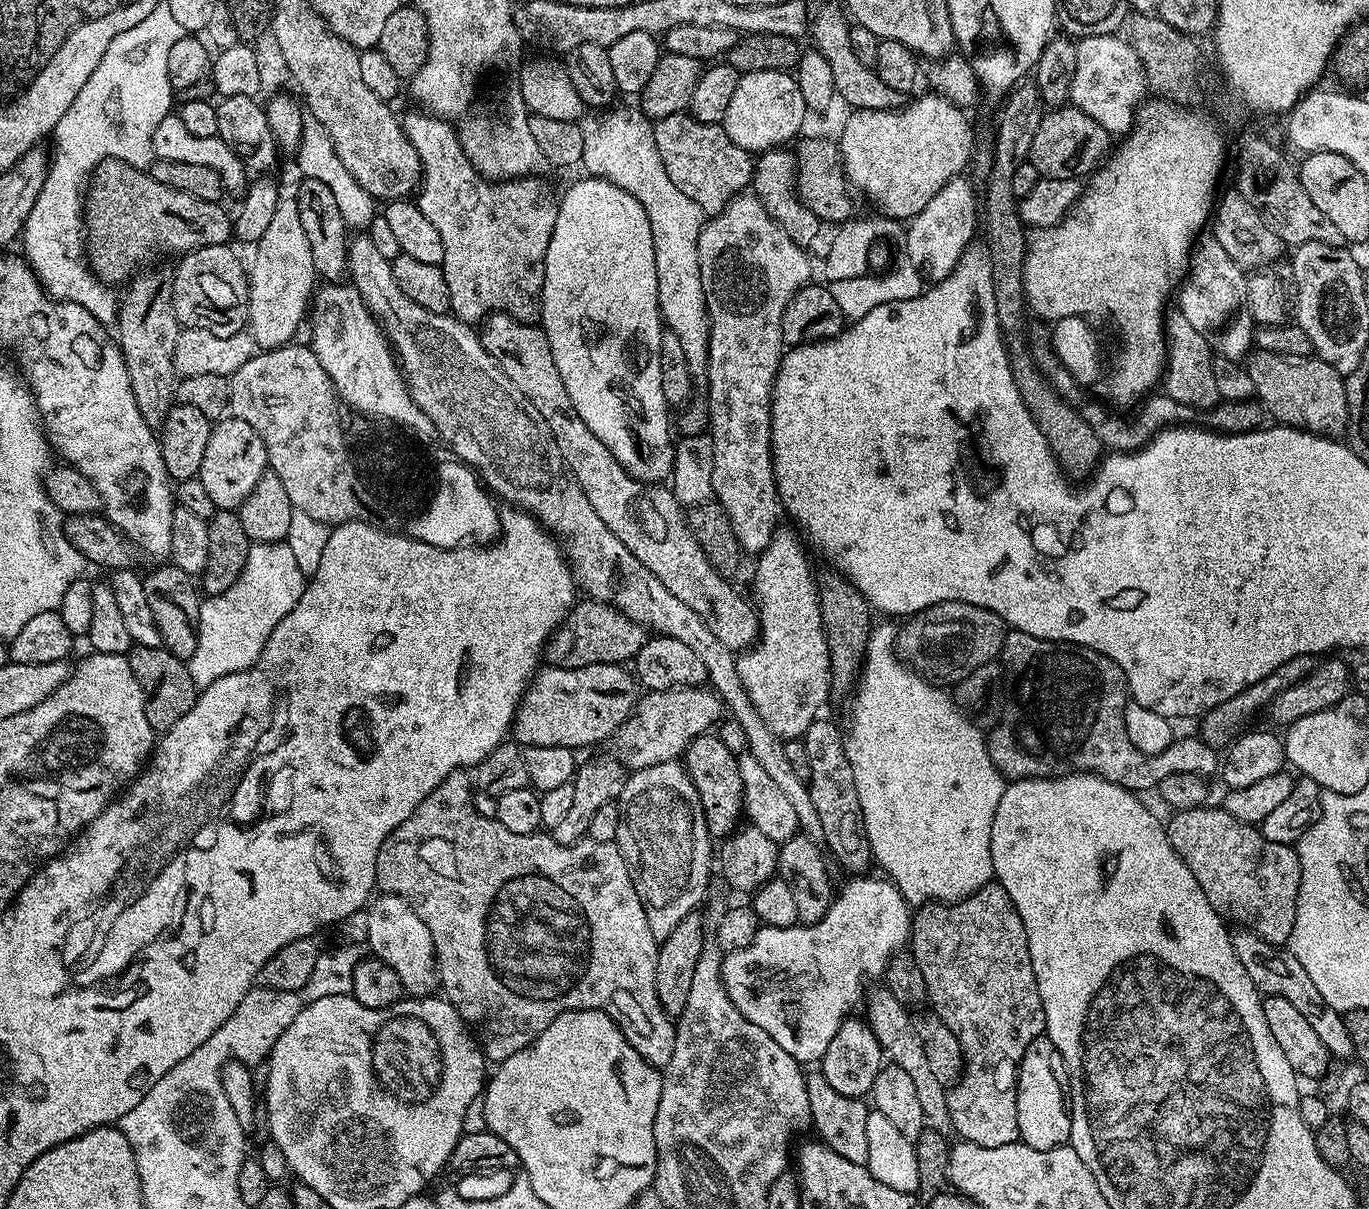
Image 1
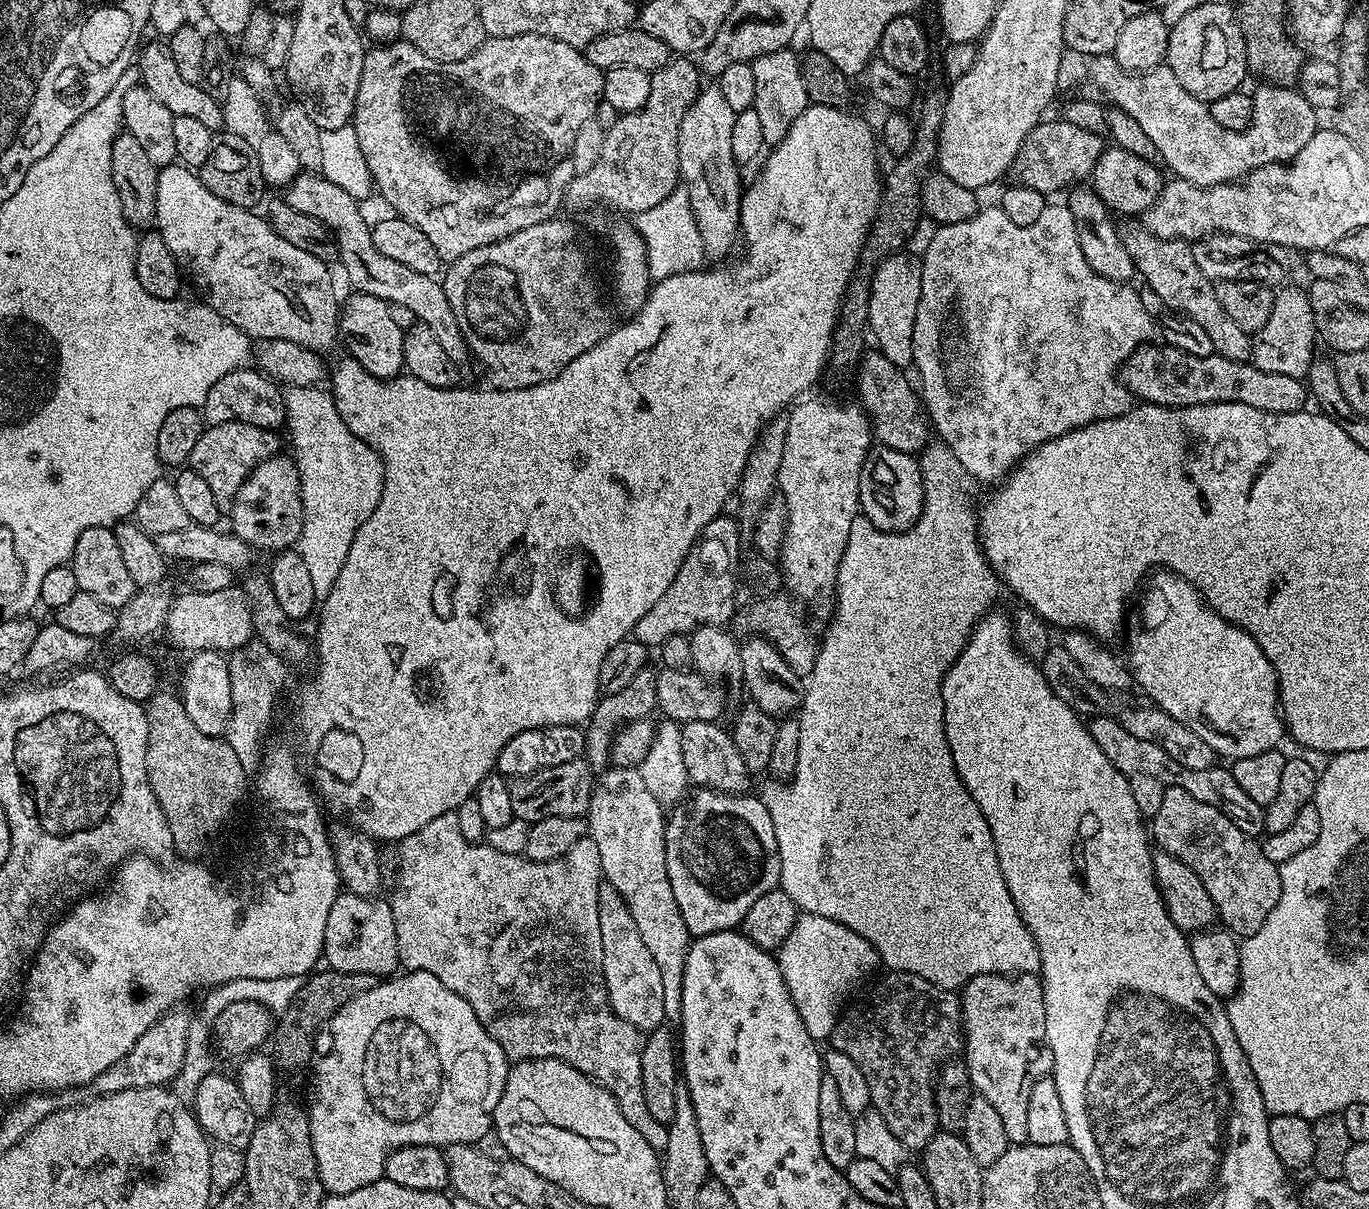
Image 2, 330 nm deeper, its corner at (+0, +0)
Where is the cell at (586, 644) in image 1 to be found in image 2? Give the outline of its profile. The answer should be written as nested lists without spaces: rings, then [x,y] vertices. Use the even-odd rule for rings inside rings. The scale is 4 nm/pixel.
[[[728,514],[717,516],[704,527],[704,537],[697,540],[694,547],[686,554],[674,582],[670,582],[670,590],[666,590],[666,594],[662,594],[662,598],[658,598],[658,602],[654,602],[654,606],[650,606],[650,610],[646,610],[642,618],[638,618],[638,626],[634,633],[635,640],[649,646],[659,646],[662,642],[666,642],[666,638],[688,636],[695,628],[700,628],[704,624],[724,626],[733,619],[738,608],[738,603],[736,604],[736,580],[738,584],[736,559],[740,556],[739,542],[741,543],[737,532],[737,521],[733,517],[731,520]]]

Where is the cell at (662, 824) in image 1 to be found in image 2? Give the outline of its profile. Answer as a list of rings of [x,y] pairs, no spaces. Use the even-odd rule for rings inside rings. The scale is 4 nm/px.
[[[611,886],[600,889],[598,926],[602,930],[602,970],[608,991],[608,1005],[620,1018],[645,1034],[661,1027],[665,1023],[662,974],[650,950],[646,950],[646,942],[642,942],[642,934],[638,934],[638,926],[627,901]]]

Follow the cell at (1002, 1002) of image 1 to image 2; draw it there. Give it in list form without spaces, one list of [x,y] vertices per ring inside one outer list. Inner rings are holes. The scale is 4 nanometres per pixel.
[[[1030,972],[1019,974],[982,974],[969,980],[959,993],[962,1021],[962,1060],[968,1066],[973,1089],[994,1106],[1002,1118],[1009,1145],[1028,1143],[1030,1122],[1030,1094],[1034,1084],[1052,1070],[1052,1051],[1046,1038],[1046,1002],[1039,975]]]

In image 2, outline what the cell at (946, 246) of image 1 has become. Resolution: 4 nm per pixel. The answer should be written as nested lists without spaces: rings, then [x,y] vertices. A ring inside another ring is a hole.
[[[1049,203],[1043,210],[1038,222],[1030,226],[1014,226],[1010,218],[999,206],[985,207],[962,222],[941,224],[936,233],[928,240],[928,249],[922,255],[921,263],[921,301],[918,302],[917,317],[914,318],[913,361],[914,368],[920,371],[919,389],[931,423],[951,452],[951,459],[962,462],[973,481],[995,485],[1003,481],[1012,469],[1028,453],[1042,446],[1047,440],[1058,438],[1075,428],[1092,424],[1095,420],[1113,420],[1115,416],[1126,414],[1134,406],[1134,397],[1120,382],[1117,375],[1120,368],[1137,352],[1149,343],[1154,328],[1153,313],[1142,306],[1139,291],[1131,283],[1116,284],[1098,275],[1086,262],[1082,246],[1078,246],[1078,230],[1070,214],[1067,203]]]

